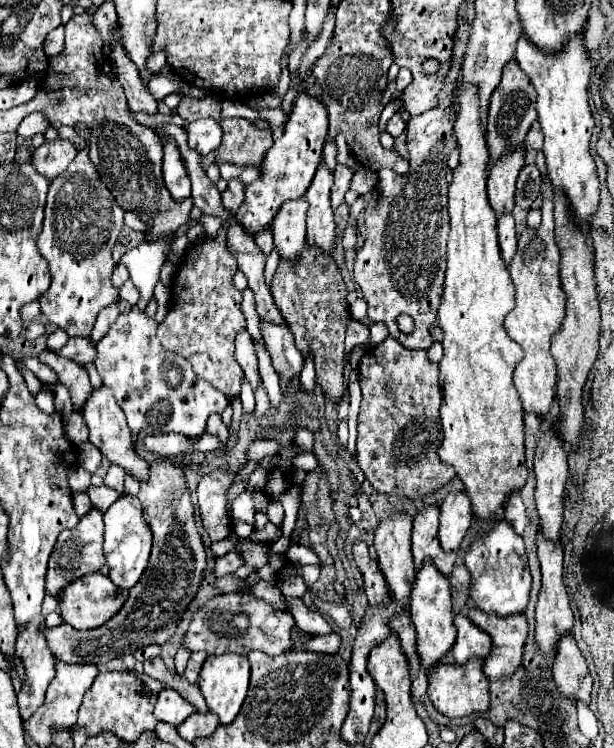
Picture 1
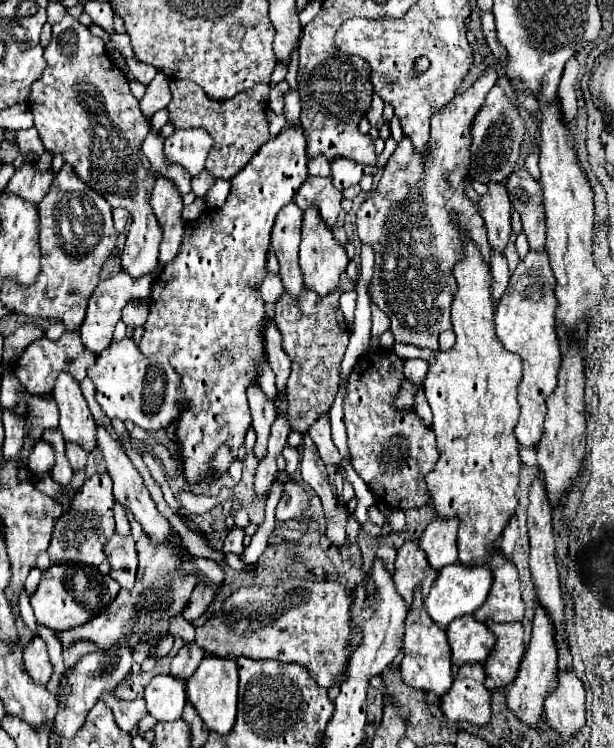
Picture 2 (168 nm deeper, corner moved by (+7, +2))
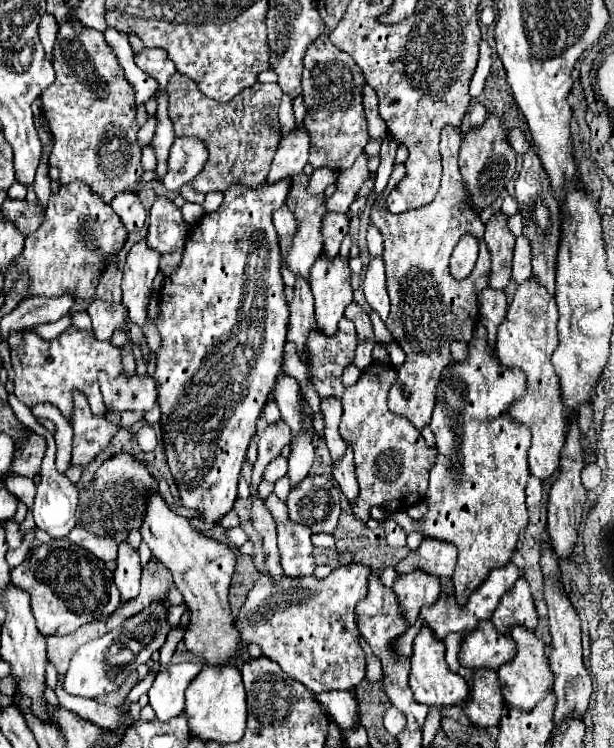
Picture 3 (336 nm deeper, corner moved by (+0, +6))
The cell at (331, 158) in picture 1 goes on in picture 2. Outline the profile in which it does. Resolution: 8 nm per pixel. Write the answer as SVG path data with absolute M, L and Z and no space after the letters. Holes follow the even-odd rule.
M313 158L307 162L307 172L311 176L329 176L329 162L325 158Z

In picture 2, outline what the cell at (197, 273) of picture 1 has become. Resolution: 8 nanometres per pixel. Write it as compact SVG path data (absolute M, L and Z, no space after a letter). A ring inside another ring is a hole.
M297 126L297 128L285 128L279 132L277 138L269 140L265 146L261 146L261 150L251 158L251 162L245 166L245 170L241 170L241 174L237 174L233 180L231 180L231 190L229 190L229 196L227 196L227 202L219 208L211 208L211 210L203 210L199 214L197 220L193 222L185 222L185 238L183 238L183 246L181 246L181 254L177 254L173 258L173 262L169 262L169 266L165 266L161 270L161 274L155 278L155 284L153 284L153 292L151 292L151 302L149 302L149 318L145 322L145 332L143 332L143 338L139 342L139 350L145 354L145 356L151 356L151 354L157 354L161 352L163 356L167 356L167 360L171 362L173 368L177 368L177 374L181 378L181 406L185 406L183 410L183 416L181 420L177 420L177 426L175 426L175 436L177 436L177 446L179 446L179 458L181 458L181 466L183 466L183 474L185 474L185 480L193 486L193 484L199 484L199 482L205 482L205 480L215 480L219 476L223 476L231 462L235 460L237 456L237 450L239 446L243 444L245 440L245 434L251 426L251 414L249 414L249 404L245 402L245 390L253 384L253 382L259 382L259 370L257 366L261 362L265 362L265 346L261 346L261 326L265 326L265 322L271 320L267 308L265 308L265 302L261 298L261 294L257 292L259 284L263 282L265 274L267 274L267 250L269 250L269 236L271 236L271 228L273 228L273 220L277 216L277 212L291 204L293 202L293 196L295 192L299 190L299 186L305 182L305 178L309 176L307 174L307 152L305 152L305 136L303 136L303 128Z

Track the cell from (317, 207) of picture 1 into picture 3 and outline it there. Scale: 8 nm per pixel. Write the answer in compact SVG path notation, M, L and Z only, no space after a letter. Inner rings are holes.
M320 254L310 270L310 288L316 304L316 322L318 328L328 336L336 332L340 318L344 318L344 308L352 302L350 286L350 266L348 258Z

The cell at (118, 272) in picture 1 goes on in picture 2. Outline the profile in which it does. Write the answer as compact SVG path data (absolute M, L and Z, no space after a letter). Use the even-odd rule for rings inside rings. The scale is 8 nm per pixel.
M119 272L115 276L111 276L109 280L103 280L99 282L99 286L95 288L93 296L89 298L89 306L87 306L87 314L85 314L85 322L81 324L81 338L83 338L83 344L87 346L87 350L99 354L101 350L105 350L109 344L111 344L111 338L113 338L113 330L115 330L115 324L121 320L121 308L131 300L131 298L149 298L151 294L151 286L153 286L153 276L147 274L139 280L133 280L129 278L129 274L125 272Z

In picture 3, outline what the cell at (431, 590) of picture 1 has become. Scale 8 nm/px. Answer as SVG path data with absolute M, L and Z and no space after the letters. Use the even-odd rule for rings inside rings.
M422 624L418 636L414 638L414 652L412 652L412 670L410 670L410 688L414 692L416 702L436 706L436 704L464 704L468 700L468 684L462 676L454 674L446 660L444 660L444 642L432 634L432 630Z

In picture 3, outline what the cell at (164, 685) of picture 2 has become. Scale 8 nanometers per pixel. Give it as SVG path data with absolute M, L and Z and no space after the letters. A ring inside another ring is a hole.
M180 662L160 670L148 690L156 718L168 722L184 712L184 690L202 670L202 662Z

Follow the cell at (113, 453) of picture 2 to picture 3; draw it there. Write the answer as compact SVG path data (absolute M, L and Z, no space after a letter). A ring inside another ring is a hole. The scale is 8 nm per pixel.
M156 490L146 492L146 510L140 532L152 554L172 572L178 590L192 610L190 626L184 634L186 648L200 654L208 664L226 664L232 660L240 668L244 660L248 660L248 652L246 644L240 642L240 634L234 628L234 616L228 606L228 588L236 566L236 548L194 530L190 520L172 512Z

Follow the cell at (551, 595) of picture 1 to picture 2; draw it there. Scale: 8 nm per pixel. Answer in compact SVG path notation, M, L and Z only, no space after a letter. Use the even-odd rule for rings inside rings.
M537 606L531 642L529 642L525 658L521 662L519 676L505 692L509 710L527 726L535 726L543 718L543 702L555 690L557 672L559 672L559 668L557 668L557 648L555 648L555 640L553 640L553 626L551 626L547 612L541 606Z

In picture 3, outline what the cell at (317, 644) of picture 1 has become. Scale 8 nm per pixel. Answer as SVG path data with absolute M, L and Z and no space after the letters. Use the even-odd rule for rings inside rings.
M333 690L318 694L316 698L322 702L322 706L328 710L332 720L340 728L352 726L352 722L356 718L356 700L351 691Z

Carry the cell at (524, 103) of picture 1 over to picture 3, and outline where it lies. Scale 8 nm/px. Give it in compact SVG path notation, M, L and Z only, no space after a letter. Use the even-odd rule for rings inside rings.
M488 112L482 126L466 130L460 148L460 172L466 182L466 188L472 194L472 206L478 212L484 206L490 206L506 190L506 184L514 178L516 172L516 152L508 142L508 128L502 118Z

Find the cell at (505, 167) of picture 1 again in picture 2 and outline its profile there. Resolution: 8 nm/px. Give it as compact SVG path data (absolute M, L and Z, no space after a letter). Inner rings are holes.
M489 184L489 192L481 196L479 214L485 220L491 250L503 254L511 236L511 202L503 184Z

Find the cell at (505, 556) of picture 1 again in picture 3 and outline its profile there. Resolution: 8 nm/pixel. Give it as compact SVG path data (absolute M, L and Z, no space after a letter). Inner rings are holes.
M518 578L516 584L512 586L512 590L508 590L502 596L498 608L492 614L492 624L496 626L496 630L500 630L504 634L514 624L526 626L526 630L536 628L538 614L534 610L534 602L532 602L532 594L530 594L530 586L528 586L526 578Z

